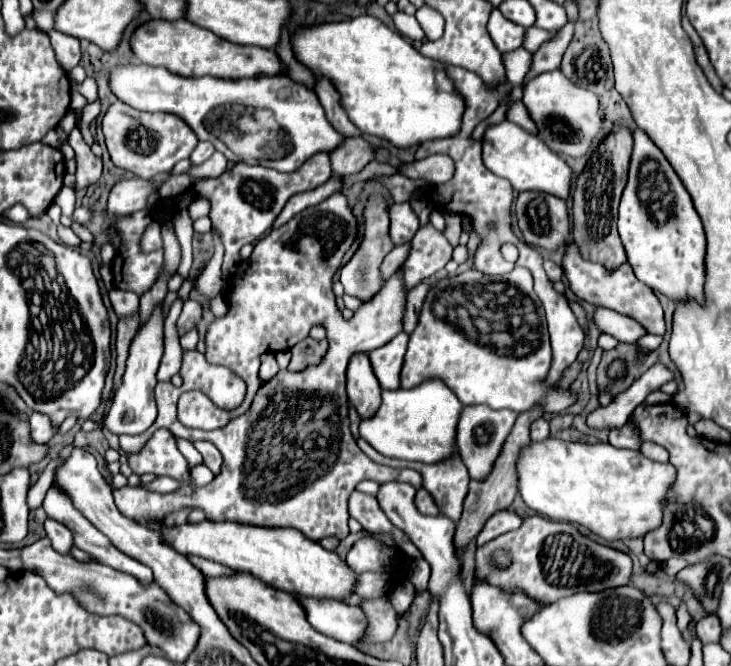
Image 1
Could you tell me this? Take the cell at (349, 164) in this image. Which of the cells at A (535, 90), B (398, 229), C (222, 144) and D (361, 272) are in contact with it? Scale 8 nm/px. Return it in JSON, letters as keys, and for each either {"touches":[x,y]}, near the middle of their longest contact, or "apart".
{"A":"apart","B":"apart","C":{"touches":[338,146]},"D":"apart"}

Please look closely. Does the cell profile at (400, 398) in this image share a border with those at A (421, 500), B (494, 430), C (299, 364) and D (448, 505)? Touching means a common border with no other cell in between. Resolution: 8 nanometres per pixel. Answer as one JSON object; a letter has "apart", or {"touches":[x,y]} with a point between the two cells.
{"A":"apart","B":{"touches":[456,429]},"C":"apart","D":{"touches":[402,459]}}

